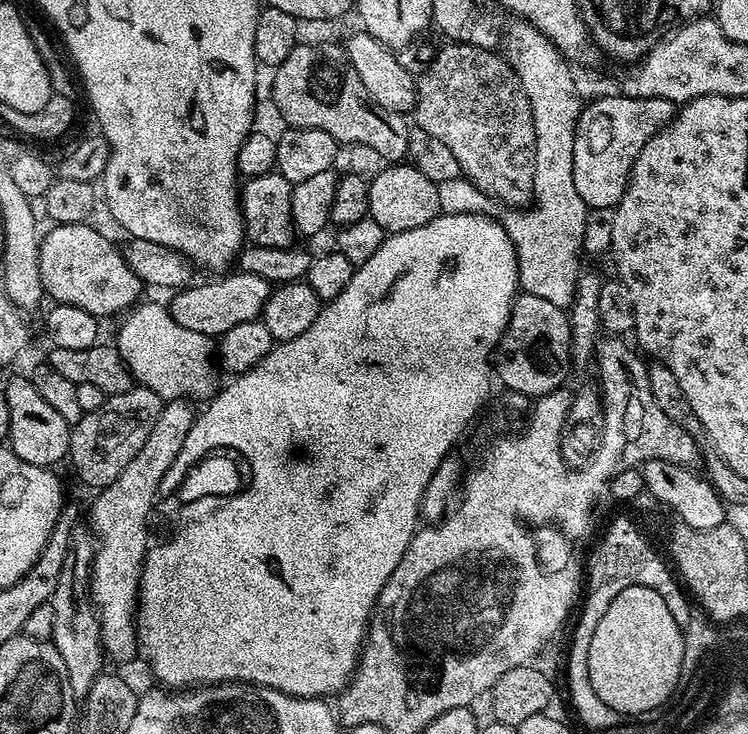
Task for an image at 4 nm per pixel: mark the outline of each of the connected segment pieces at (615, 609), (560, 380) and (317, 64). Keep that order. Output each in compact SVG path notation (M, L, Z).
M630 586L622 590L622 594L610 602L606 614L602 614L598 630L594 630L594 638L590 638L590 646L586 649L586 671L598 698L614 710L633 714L655 707L663 709L672 692L677 691L683 650L684 632L678 622L674 622L674 614L670 614L666 602L662 602L662 594L646 586Z
M524 292L512 302L512 316L508 319L494 353L494 372L512 394L539 398L556 388L565 387L564 379L572 368L572 321L565 309L534 298Z
M297 43L294 50L274 70L276 76L272 80L272 100L280 111L283 122L289 128L317 128L326 130L337 145L347 146L361 144L370 146L382 154L385 162L400 162L408 154L408 124L399 112L386 110L386 106L378 106L370 94L366 94L366 86L362 86L362 78L358 78L358 70L354 70L348 61L348 53L336 44L304 44Z

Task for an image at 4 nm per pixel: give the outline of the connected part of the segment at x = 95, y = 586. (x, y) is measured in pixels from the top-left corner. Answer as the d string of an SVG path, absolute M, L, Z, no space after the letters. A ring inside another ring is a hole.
M187 399L169 400L161 407L158 414L158 422L154 422L154 430L150 430L150 438L146 438L146 442L142 445L142 450L138 450L138 454L134 454L134 458L130 458L130 462L126 466L126 470L122 470L122 474L118 474L118 478L114 478L114 482L110 482L110 486L99 489L95 493L96 496L92 500L92 509L88 512L87 523L90 525L90 531L97 543L96 556L92 560L92 578L90 581L90 595L92 597L92 605L96 608L96 615L100 618L100 641L104 643L105 653L109 657L112 656L132 656L138 652L138 637L136 634L136 626L138 620L138 597L140 595L140 571L144 568L144 558L148 555L150 547L150 539L148 540L148 515L152 512L152 503L155 502L156 496L160 492L160 483L166 474L166 470L170 470L170 466L174 466L174 458L178 458L178 450L182 450L182 442L186 442L186 434L190 434L190 426L196 420L198 415L197 409L192 409L193 405Z

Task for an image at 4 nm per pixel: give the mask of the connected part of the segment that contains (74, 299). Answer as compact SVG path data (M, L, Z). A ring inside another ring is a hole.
M91 223L58 224L49 227L48 233L43 233L39 241L41 285L53 301L78 306L91 316L105 318L104 316L112 316L115 312L123 313L131 309L141 299L142 285L138 274L134 274L125 262L123 251L119 247L115 248L98 229L92 227Z

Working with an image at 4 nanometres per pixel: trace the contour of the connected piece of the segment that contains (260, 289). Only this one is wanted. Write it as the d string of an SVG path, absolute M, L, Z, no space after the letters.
M232 271L219 278L212 278L209 284L196 282L189 287L179 289L173 295L176 297L173 298L172 304L167 305L168 313L172 315L174 322L186 326L186 330L198 330L198 334L219 338L226 330L239 326L241 322L261 319L273 285L258 274Z

